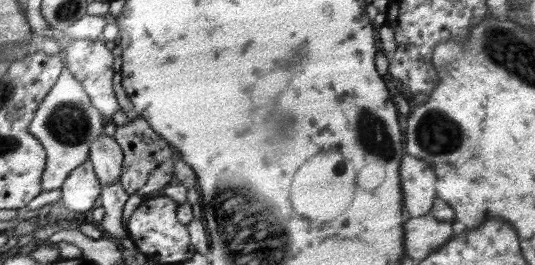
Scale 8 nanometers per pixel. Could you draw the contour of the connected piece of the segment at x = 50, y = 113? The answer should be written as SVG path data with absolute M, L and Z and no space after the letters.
M67 68L62 70L58 82L50 88L34 114L28 130L40 141L47 156L40 188L42 192L52 192L61 189L70 173L89 160L90 145L104 131L107 120L92 106L81 82Z

